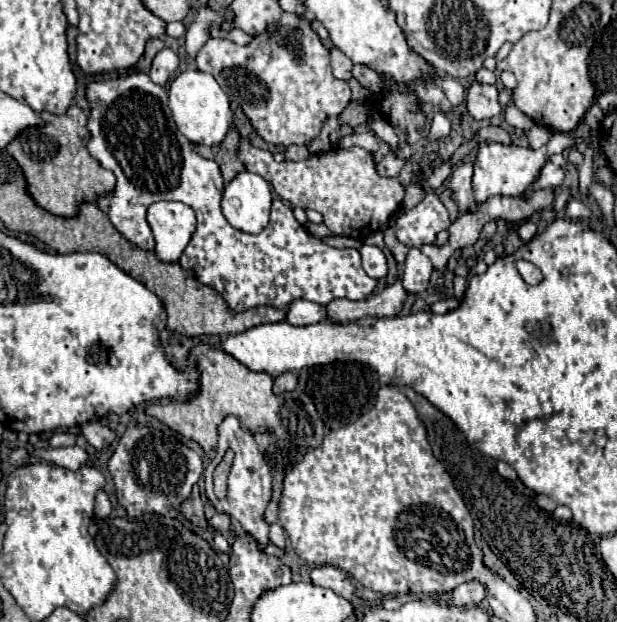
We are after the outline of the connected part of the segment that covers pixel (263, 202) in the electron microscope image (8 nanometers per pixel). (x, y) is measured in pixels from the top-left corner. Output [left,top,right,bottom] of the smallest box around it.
[222,171,272,233]

